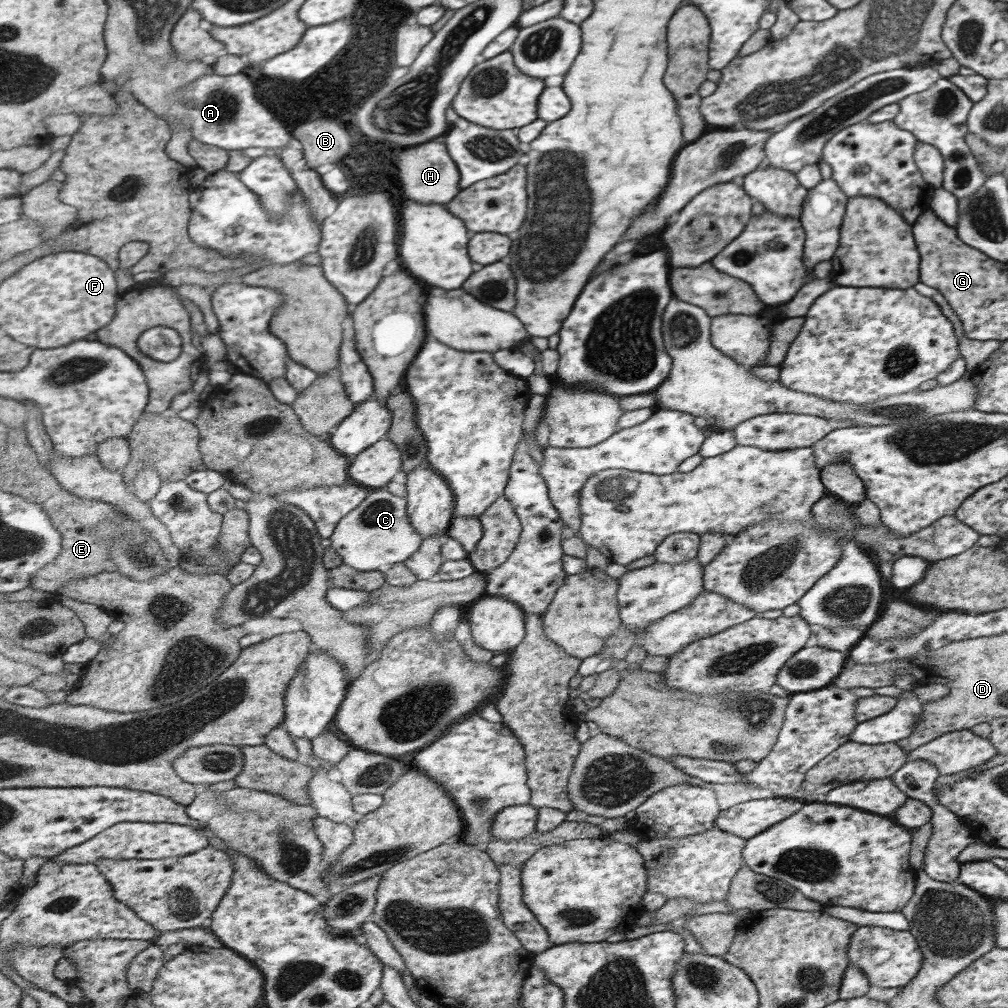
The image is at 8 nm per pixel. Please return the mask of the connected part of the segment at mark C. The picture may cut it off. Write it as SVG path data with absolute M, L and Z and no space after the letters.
M371 490L367 500L362 502L337 525L329 540L331 540L331 546L345 559L345 565L367 572L386 571L394 564L405 563L420 549L424 538L410 521L407 497L397 496L389 491Z

